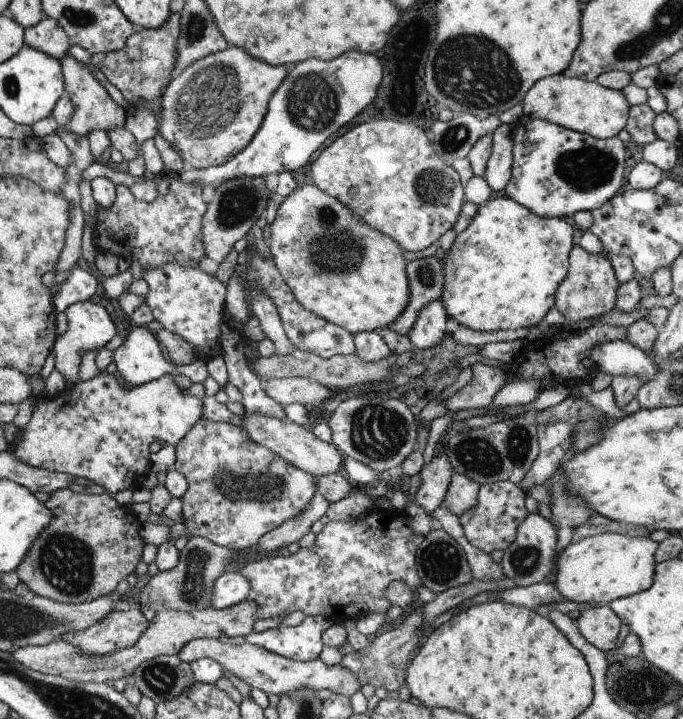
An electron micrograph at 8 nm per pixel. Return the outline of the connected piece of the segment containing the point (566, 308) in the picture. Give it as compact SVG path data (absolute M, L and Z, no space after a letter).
M574 244L574 248L570 250L569 266L568 274L554 296L558 311L572 322L590 320L610 313L615 308L617 289L620 286L610 260L602 258L600 253L588 254L582 246Z

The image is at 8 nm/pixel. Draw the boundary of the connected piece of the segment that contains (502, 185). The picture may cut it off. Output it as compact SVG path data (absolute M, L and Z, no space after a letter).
M501 124L494 132L492 151L485 167L486 184L492 191L502 192L505 190L510 178L513 164L512 158L512 136L510 136L510 126Z

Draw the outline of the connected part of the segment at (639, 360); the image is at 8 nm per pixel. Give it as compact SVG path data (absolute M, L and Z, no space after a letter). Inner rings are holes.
M612 340L592 348L592 362L599 371L614 376L636 376L644 383L658 374L657 362L652 362L648 354L632 346L627 341Z

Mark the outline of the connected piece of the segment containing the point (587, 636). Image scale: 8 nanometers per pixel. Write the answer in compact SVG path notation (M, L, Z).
M609 605L594 606L582 612L576 622L582 637L590 645L603 653L616 651L622 622Z

